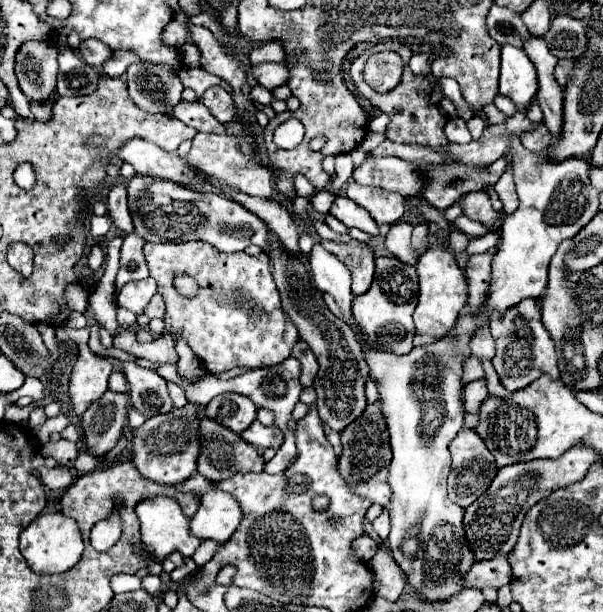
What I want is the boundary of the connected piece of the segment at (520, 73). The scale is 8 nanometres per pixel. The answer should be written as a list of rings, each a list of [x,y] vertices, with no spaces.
[[[502,46],[500,94],[508,96],[518,112],[526,112],[538,92],[538,74],[522,48]]]

